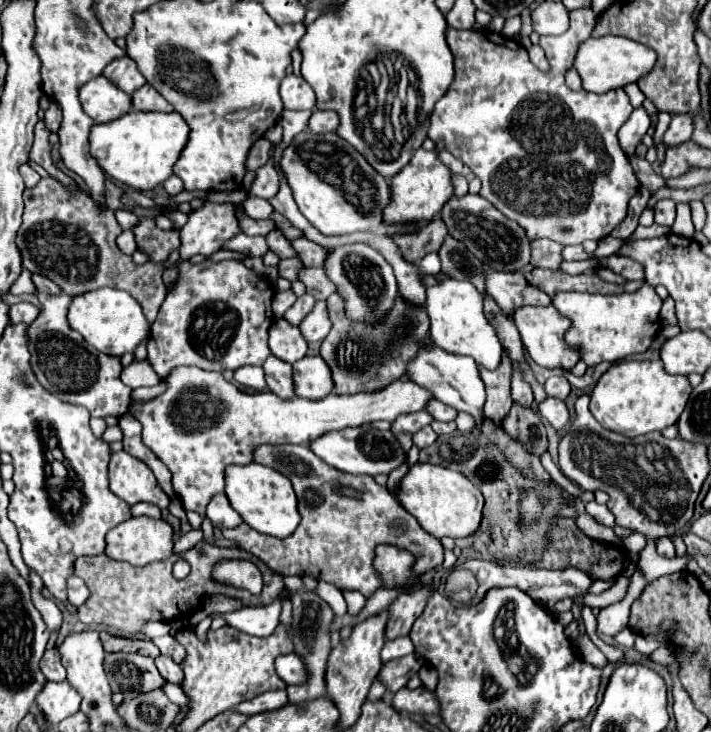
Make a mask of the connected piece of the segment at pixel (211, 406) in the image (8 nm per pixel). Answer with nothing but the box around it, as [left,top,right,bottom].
[130,367,432,515]

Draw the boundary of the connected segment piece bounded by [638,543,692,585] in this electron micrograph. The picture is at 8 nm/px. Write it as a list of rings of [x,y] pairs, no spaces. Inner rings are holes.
[[[648,543],[646,549],[640,553],[640,571],[646,579],[646,585],[650,585],[654,579],[666,575],[666,573],[676,573],[676,571],[682,571],[686,569],[688,562],[692,560],[692,557],[687,553],[682,557],[675,557],[666,559],[666,557],[660,557],[656,553],[656,547],[654,543]]]

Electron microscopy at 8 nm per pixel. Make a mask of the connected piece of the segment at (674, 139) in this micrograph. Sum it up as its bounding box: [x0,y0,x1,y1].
[662,113,692,147]

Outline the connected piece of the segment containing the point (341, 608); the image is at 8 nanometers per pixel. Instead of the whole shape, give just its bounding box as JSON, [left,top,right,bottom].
[316,583,346,615]

